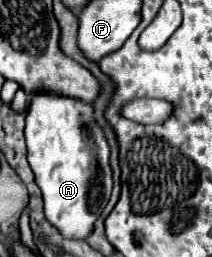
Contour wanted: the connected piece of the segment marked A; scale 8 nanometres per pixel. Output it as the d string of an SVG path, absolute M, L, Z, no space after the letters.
M52 92L30 94L26 110L28 162L44 196L44 214L66 236L84 240L110 200L112 168L104 130L94 122L94 106Z

